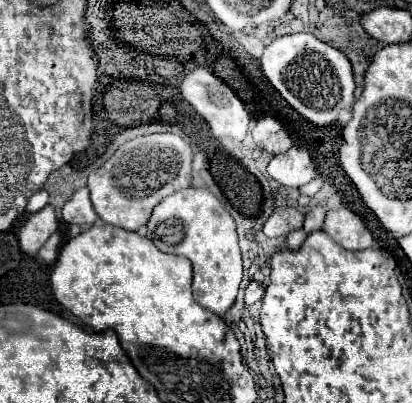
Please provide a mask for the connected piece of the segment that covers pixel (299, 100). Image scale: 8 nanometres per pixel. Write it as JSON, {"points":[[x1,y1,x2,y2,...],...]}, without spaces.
{"points":[[310,33,284,35,274,39,262,53,262,67,276,91,310,123,330,125,340,109,354,103,352,63,344,53,324,53,328,43]]}

